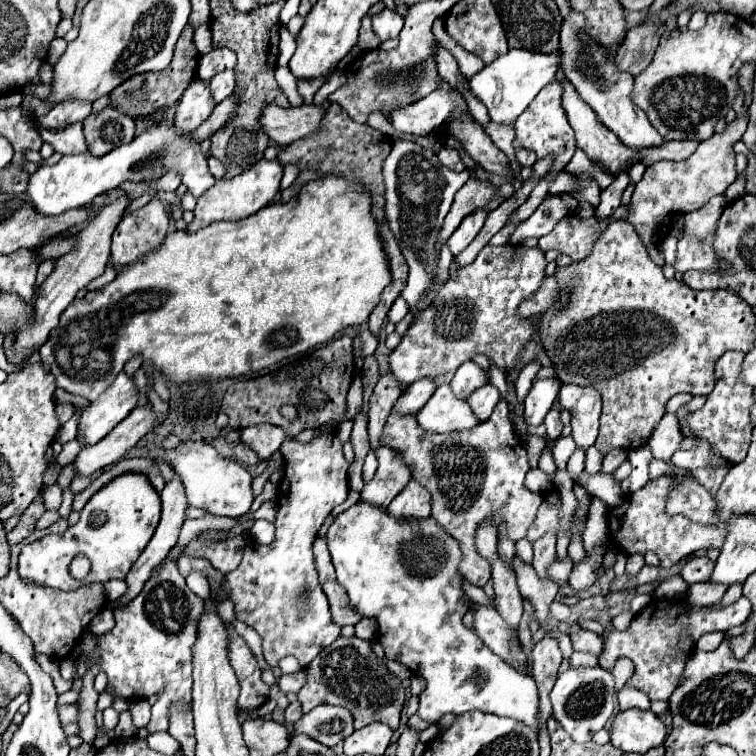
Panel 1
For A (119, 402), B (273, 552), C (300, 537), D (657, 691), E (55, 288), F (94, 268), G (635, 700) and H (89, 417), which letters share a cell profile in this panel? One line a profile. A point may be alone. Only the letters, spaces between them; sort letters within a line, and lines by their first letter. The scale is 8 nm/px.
A H
B C
D
E F
G

